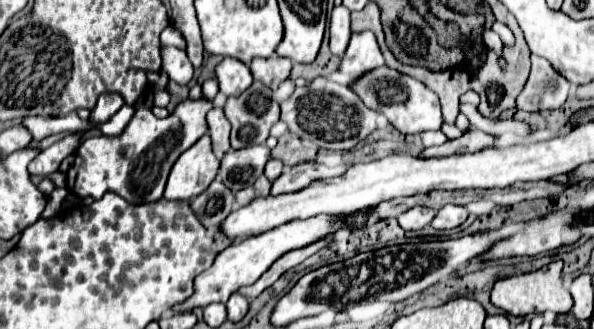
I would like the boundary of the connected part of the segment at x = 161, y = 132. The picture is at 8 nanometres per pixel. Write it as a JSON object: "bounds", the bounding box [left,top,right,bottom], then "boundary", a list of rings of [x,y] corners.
{"bounds":[66,90,214,206],"boundary":[[[152,90],[136,104],[136,114],[126,126],[126,130],[118,138],[110,136],[88,136],[78,148],[76,160],[66,172],[68,190],[78,198],[98,200],[106,192],[114,192],[122,196],[132,206],[152,204],[164,196],[168,174],[178,160],[178,156],[194,146],[198,138],[208,134],[206,114],[214,104],[206,98],[190,100],[186,98],[176,106],[176,110],[160,120],[150,112],[152,106]]]}

